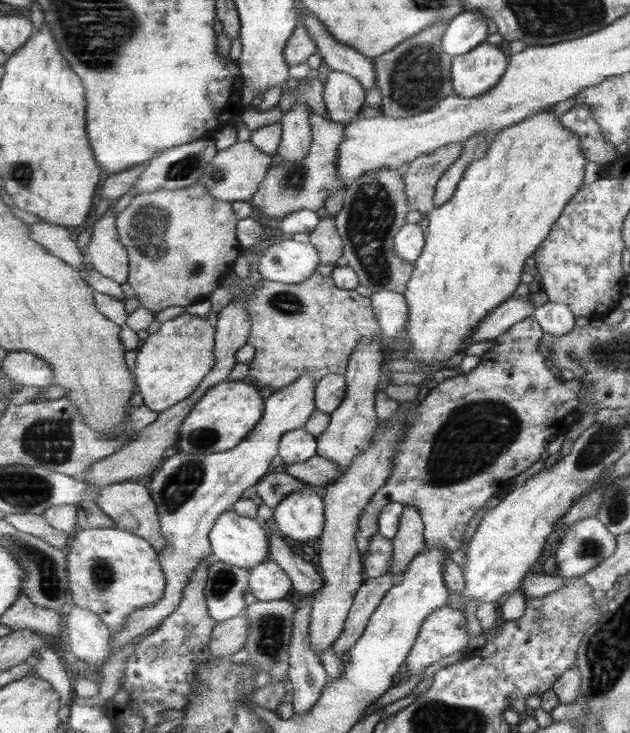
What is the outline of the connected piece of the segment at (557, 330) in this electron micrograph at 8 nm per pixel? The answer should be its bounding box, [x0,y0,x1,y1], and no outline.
[534,302,576,336]

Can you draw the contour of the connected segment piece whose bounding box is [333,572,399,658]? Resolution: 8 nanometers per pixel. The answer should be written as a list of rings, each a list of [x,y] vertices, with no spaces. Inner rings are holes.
[[[386,573],[383,577],[370,577],[362,585],[356,597],[352,611],[350,611],[349,620],[346,623],[345,633],[336,641],[334,649],[340,657],[350,656],[354,646],[358,644],[358,639],[364,636],[372,615],[382,605],[388,592],[399,583],[396,573]]]

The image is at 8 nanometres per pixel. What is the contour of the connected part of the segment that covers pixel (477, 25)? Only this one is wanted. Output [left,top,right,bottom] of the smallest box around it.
[445,10,490,57]

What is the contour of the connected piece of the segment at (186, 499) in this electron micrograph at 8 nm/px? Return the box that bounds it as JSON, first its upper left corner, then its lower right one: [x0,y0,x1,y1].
[112,373,318,652]

